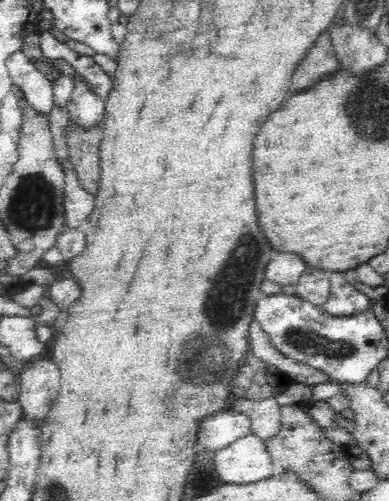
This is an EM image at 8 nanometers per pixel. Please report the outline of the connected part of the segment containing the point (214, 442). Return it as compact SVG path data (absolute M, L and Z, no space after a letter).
M234 409L218 411L206 416L198 428L198 446L218 452L251 433L251 420Z

